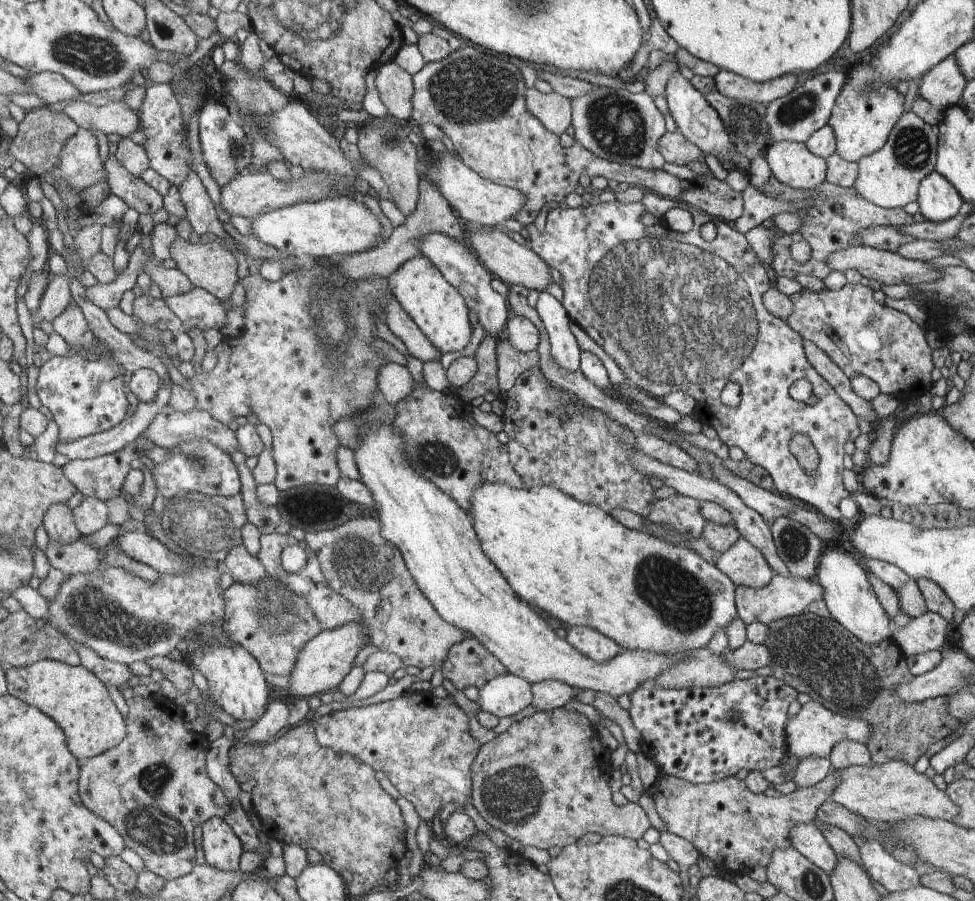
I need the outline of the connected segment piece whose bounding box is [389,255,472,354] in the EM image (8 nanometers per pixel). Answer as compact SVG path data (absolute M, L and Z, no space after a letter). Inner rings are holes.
M419 255L404 262L389 277L389 284L397 302L442 354L460 351L468 346L472 326L468 320L465 298L445 280L441 270L428 257Z

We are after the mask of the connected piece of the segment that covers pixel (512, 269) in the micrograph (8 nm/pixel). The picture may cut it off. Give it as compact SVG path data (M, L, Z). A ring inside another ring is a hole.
M476 226L475 232L466 229L466 236L469 247L477 254L481 263L489 269L489 272L494 274L502 287L519 285L528 290L540 292L546 291L550 282L553 282L550 268L548 268L546 262L532 249L514 242L504 232L500 232L493 227Z

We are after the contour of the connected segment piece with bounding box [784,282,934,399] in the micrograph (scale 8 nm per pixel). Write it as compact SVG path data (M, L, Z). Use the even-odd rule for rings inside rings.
M865 282L847 283L840 290L824 289L814 294L806 289L796 292L790 297L792 314L784 321L803 340L816 344L826 356L846 374L849 379L854 376L866 376L878 384L881 393L896 397L897 394L912 394L925 399L931 392L933 381L931 373L934 369L932 363L932 350L926 341L925 327L918 326L910 316L878 304L875 300L875 291Z

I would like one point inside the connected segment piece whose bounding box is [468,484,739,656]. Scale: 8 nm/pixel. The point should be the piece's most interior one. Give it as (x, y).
(575, 561)

